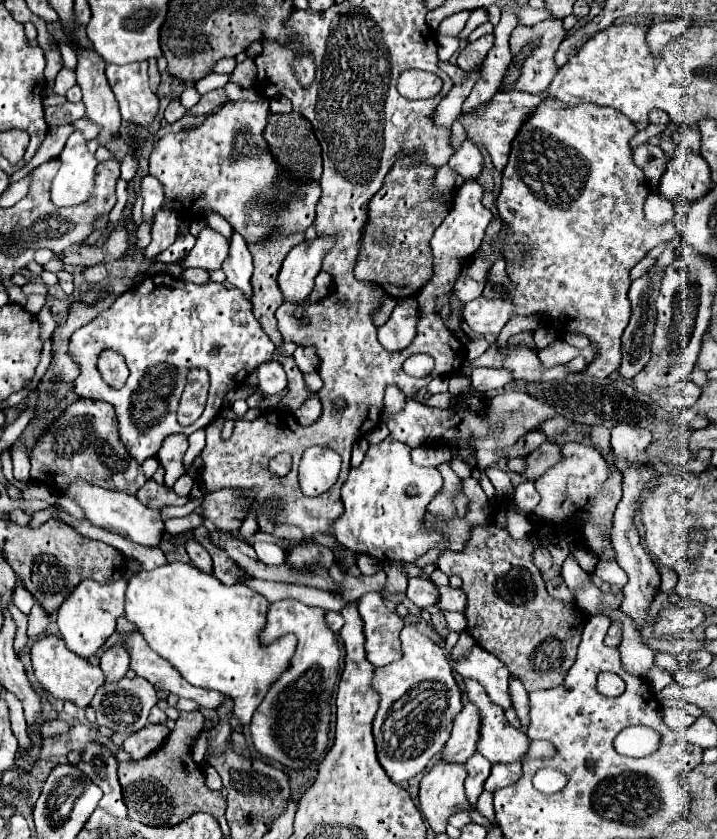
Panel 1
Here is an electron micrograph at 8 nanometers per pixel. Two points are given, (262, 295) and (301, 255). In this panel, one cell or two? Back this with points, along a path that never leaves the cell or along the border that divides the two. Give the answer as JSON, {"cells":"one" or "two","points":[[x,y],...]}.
{"cells":"two","points":[[284,300],[281,288],[277,283],[278,272],[281,270],[287,253],[304,241]]}

